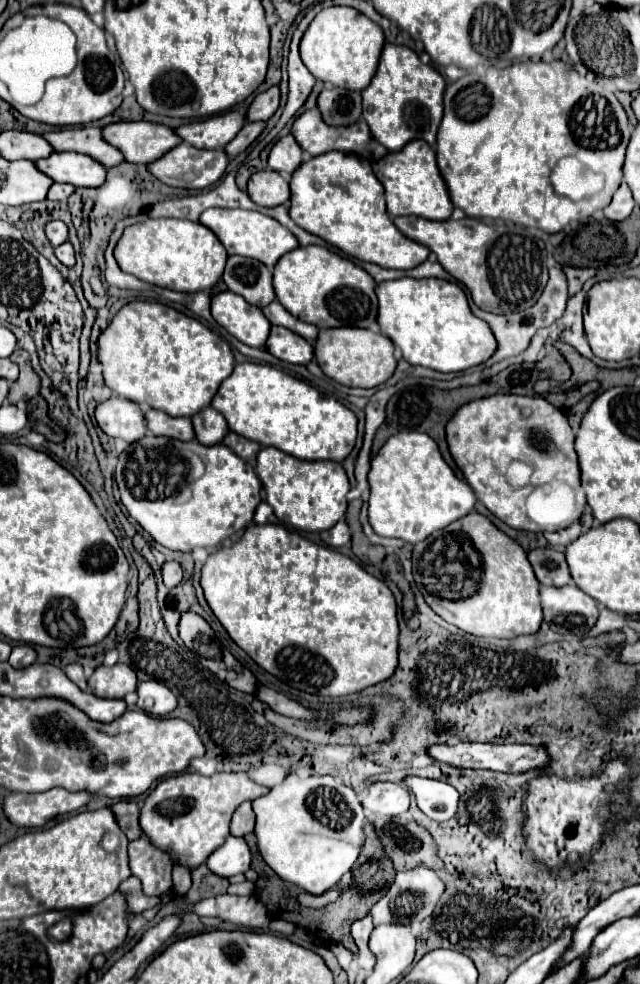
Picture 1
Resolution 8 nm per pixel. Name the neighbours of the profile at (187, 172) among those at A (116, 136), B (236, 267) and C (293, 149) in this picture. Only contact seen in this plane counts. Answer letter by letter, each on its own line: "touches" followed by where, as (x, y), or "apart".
A: touches (162, 154)
B: apart
C: apart

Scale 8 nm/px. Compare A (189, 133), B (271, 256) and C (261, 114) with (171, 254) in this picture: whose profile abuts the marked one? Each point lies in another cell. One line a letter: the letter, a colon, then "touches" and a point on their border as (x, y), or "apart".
A: apart
B: touches (214, 235)
C: apart

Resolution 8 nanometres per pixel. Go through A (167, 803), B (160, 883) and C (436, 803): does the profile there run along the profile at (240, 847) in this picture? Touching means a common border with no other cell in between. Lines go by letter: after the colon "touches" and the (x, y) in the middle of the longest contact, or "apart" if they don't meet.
A: touches (216, 849)
B: apart
C: apart

